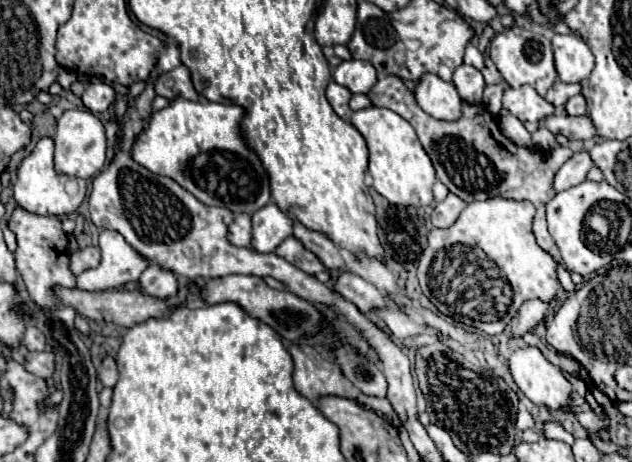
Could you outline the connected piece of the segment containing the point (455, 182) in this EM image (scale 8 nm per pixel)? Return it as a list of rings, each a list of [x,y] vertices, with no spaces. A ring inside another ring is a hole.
[[[387,75],[385,79],[377,81],[375,87],[367,93],[367,97],[375,107],[391,109],[413,125],[423,149],[427,151],[437,171],[437,179],[451,193],[455,193],[467,203],[501,195],[505,199],[527,199],[533,205],[543,205],[555,197],[555,173],[573,155],[573,151],[565,147],[553,149],[545,155],[517,147],[499,131],[499,125],[495,117],[487,111],[487,107],[479,109],[477,105],[463,103],[463,117],[459,121],[437,121],[427,115],[419,105],[415,105],[413,93],[409,93],[405,83],[395,75]]]

